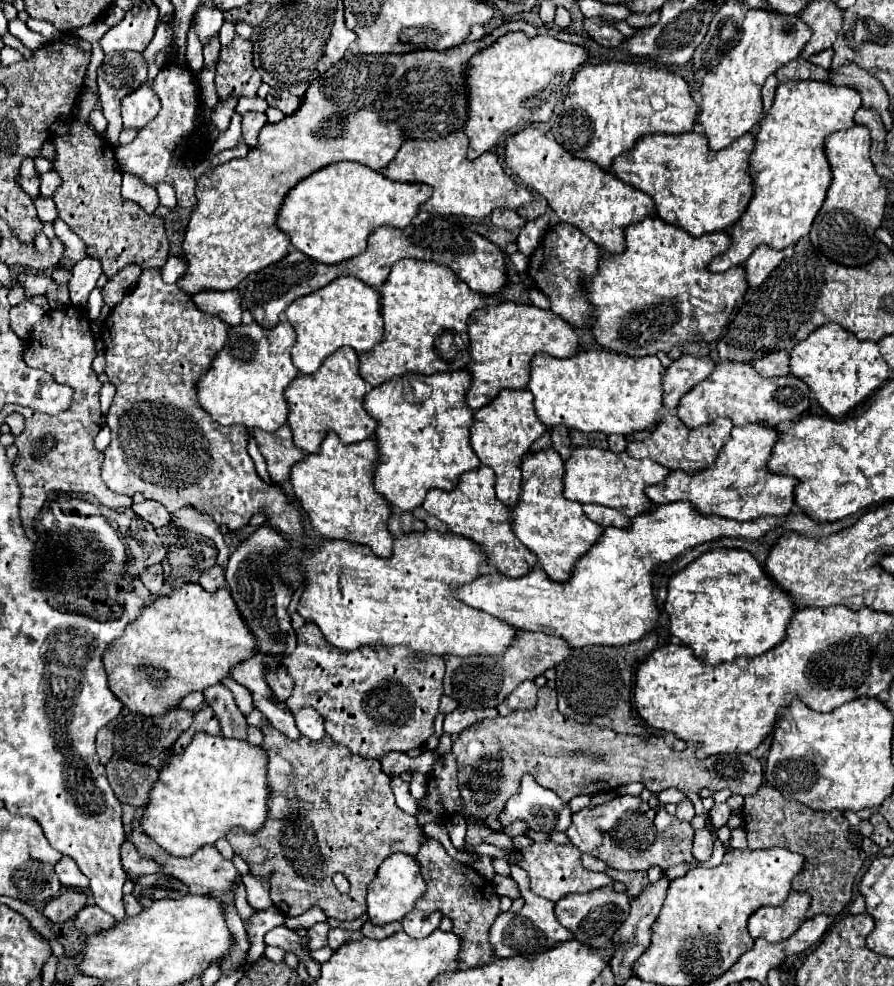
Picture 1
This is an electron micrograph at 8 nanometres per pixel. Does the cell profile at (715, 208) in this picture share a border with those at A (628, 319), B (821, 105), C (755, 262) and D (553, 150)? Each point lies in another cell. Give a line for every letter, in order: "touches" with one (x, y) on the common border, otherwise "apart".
A: touches (687, 231)
B: touches (752, 181)
C: apart
D: touches (637, 189)

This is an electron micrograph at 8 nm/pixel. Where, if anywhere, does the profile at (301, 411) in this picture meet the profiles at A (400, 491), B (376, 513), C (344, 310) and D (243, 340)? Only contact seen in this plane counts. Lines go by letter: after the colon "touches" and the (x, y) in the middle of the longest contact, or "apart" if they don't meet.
A: touches (369, 413)
B: touches (340, 441)
C: touches (329, 355)
D: touches (286, 397)

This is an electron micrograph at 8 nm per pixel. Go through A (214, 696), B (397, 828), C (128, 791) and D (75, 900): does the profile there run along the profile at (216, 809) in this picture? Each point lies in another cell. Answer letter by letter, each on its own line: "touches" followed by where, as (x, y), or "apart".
A: touches (232, 737)
B: touches (267, 801)
C: touches (149, 792)
D: apart

